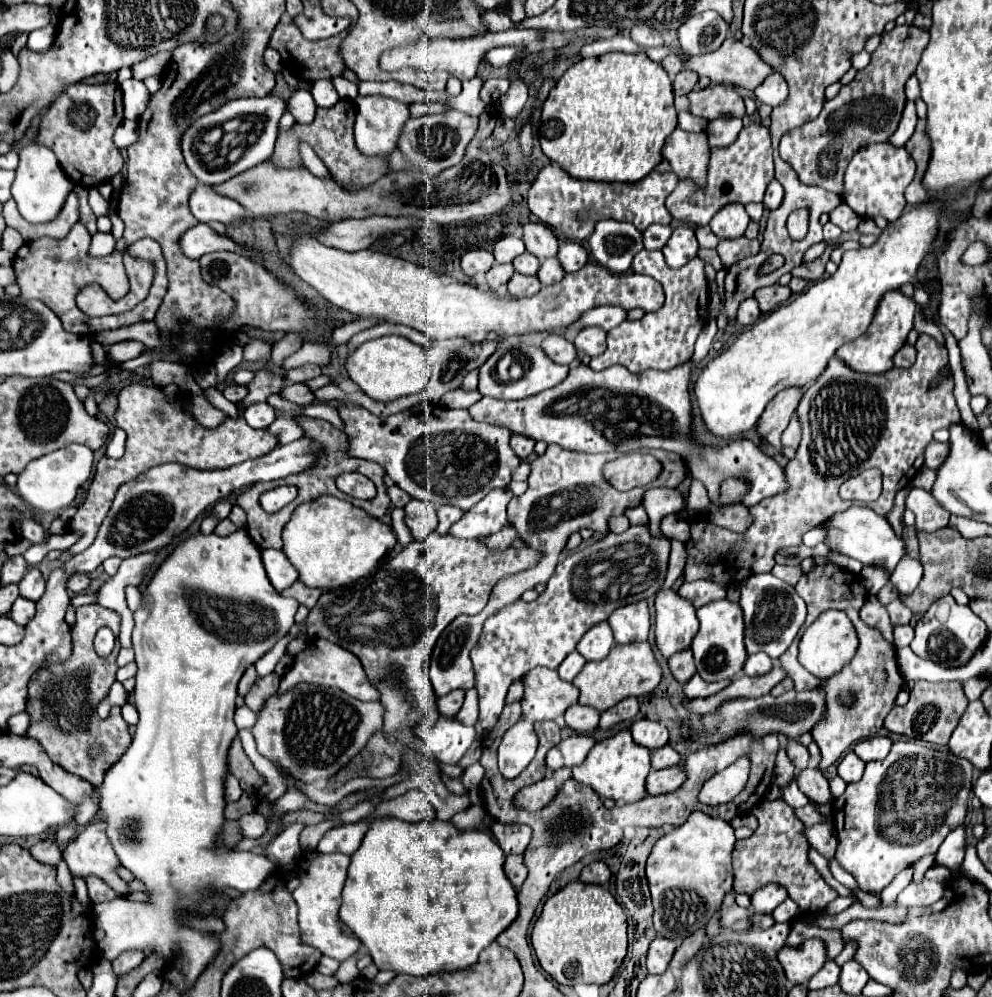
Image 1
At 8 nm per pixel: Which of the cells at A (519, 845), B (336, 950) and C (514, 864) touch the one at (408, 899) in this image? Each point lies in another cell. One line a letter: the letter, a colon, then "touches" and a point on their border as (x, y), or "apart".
A: touches (501, 850)
B: touches (343, 886)
C: touches (507, 876)

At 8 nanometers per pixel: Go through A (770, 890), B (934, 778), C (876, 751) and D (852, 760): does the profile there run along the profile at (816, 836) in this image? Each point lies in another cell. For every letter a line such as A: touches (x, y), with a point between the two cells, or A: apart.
A: apart
B: touches (836, 838)
C: apart
D: apart

